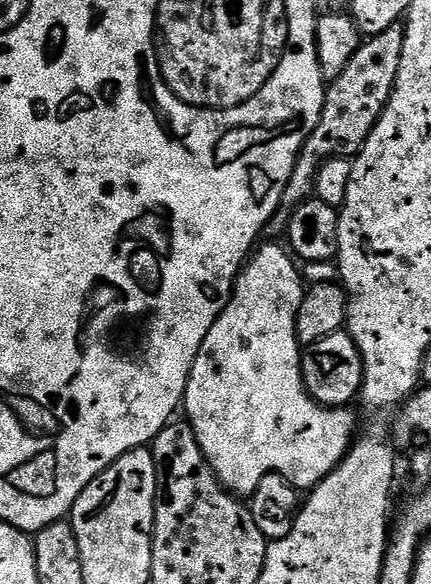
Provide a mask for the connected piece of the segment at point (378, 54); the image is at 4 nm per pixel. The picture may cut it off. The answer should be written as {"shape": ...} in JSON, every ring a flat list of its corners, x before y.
{"shape":[[399,24,367,37,356,56,348,60,348,68,344,68,344,72,340,72,340,76,327,85,320,124,316,124,308,140,304,140,302,151,292,168,292,176,288,176,288,184,284,184,284,196,266,225,264,234,267,239,281,239,286,233,292,212,296,212,300,203,315,197,314,185,322,163,330,158,353,159,362,151,364,140,368,140,372,128,376,128,394,90,396,72,400,72,400,52,404,52,405,35,405,25]]}

